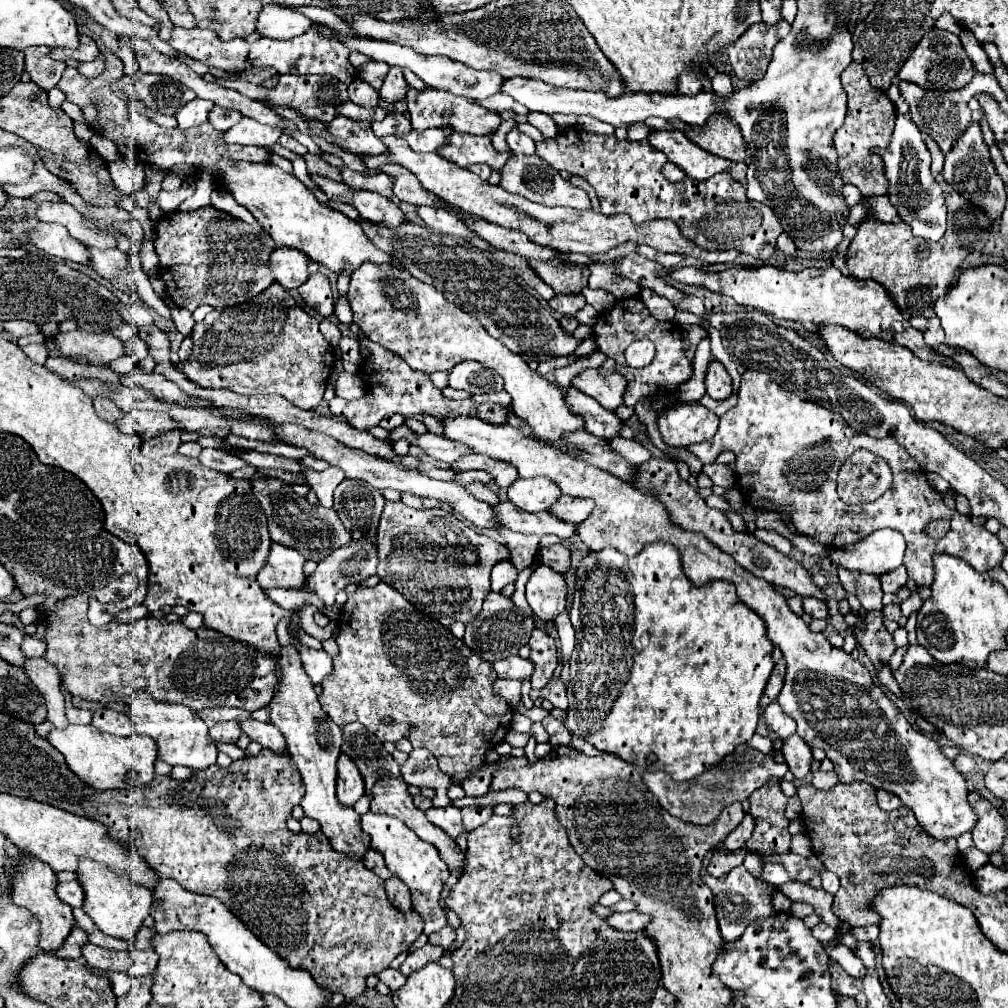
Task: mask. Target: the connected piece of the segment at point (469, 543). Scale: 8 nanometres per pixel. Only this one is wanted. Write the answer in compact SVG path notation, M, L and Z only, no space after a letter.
M387 502L377 532L377 574L399 590L417 610L435 618L445 628L453 622L469 624L485 596L491 592L491 568L509 558L509 550L497 540L479 534L449 508L415 510L403 502Z

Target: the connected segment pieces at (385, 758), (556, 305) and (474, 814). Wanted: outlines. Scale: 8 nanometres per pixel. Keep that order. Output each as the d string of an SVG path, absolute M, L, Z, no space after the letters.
M353 722L353 724L345 724L341 726L341 732L343 732L343 746L341 746L341 752L347 754L359 768L363 780L365 780L365 794L369 796L369 802L371 802L371 812L381 812L381 814L389 814L389 816L395 816L399 820L403 820L421 840L437 846L439 850L439 856L441 860L453 870L453 868L465 868L465 856L463 852L459 850L459 846L445 834L441 832L441 828L433 826L423 810L415 808L413 804L413 798L411 794L407 792L407 784L401 780L399 776L399 764L391 758L391 754L383 748L383 742L377 740L371 732L367 732L361 724Z
M557 294L549 302L549 306L559 316L575 316L585 306L585 298L583 298L583 294L575 294L575 296L561 296L561 294Z
M465 806L463 810L463 824L467 828L467 832L483 826L491 816L493 816L493 808L475 808L475 806Z

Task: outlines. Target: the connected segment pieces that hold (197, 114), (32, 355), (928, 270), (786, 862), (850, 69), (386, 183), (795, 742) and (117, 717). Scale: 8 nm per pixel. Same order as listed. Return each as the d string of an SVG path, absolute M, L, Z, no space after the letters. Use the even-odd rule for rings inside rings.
M195 98L191 100L189 104L185 104L177 114L177 122L179 122L179 128L181 130L187 130L187 128L195 128L195 126L201 126L205 120L207 120L207 114L209 110L213 108L213 102L209 100L201 100L201 98Z
M43 343L29 344L22 350L35 363L45 364L48 354Z
M865 220L847 248L847 268L855 278L871 278L879 282L905 318L935 316L933 304L945 296L953 282L955 270L967 258L971 250L981 250L987 244L989 234L979 234L977 242L971 242L965 228L949 228L939 242L929 242L913 236L909 224L903 220L883 224L877 220Z
M791 852L781 854L781 856L767 856L767 858L763 858L763 862L773 862L773 860L777 860L777 862L781 862L785 866L785 870L791 876L791 880L795 880L797 874L807 866L807 858L797 856L797 854L791 854Z
M851 62L847 66L841 80L843 80L843 88L849 96L849 104L847 104L849 108L847 108L845 122L835 132L835 150L839 154L837 168L841 172L841 180L845 184L853 184L855 188L859 188L859 192L863 196L887 194L889 184L883 174L883 162L871 148L885 148L889 144L889 138L893 134L893 124L897 118L895 106L887 98L885 92L871 86L871 82L865 74L865 68L861 68L861 64L857 64L857 62Z
M343 168L341 170L343 174L343 180L347 186L353 186L357 190L371 190L371 192L377 192L385 198L391 198L393 196L393 184L389 180L387 174L375 174L375 176L363 176L359 172L353 172L349 168Z
M793 734L785 740L783 754L785 754L787 766L793 772L793 776L797 780L803 780L809 774L811 762L813 762L813 754L811 754L811 748L807 746L807 742L801 736Z
M99 708L93 714L93 726L101 732L109 732L117 736L131 736L135 732L131 720L125 714L109 710L109 708Z

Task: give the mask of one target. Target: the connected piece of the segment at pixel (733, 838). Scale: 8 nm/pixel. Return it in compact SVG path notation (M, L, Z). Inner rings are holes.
M745 814L743 822L741 822L741 824L739 824L739 826L725 838L725 842L723 842L725 850L729 850L729 852L739 850L739 848L751 838L753 828L755 828L755 824L753 824L753 816L751 816L751 814Z

